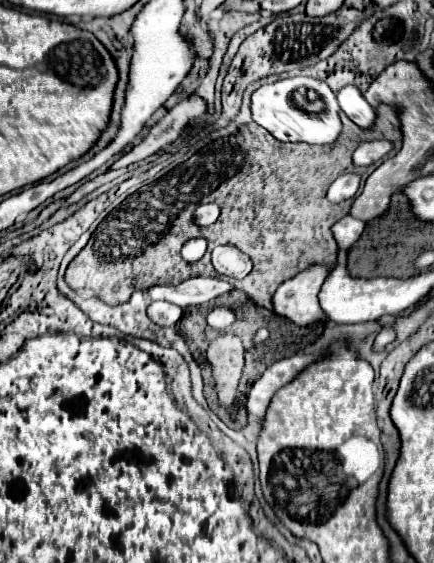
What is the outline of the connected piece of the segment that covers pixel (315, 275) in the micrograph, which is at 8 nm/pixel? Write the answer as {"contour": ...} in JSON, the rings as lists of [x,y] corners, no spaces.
{"contour":[[[313,264],[297,276],[285,280],[273,294],[273,312],[289,318],[297,326],[309,326],[317,320],[325,322],[317,294],[327,274],[329,268],[325,264]]]}

